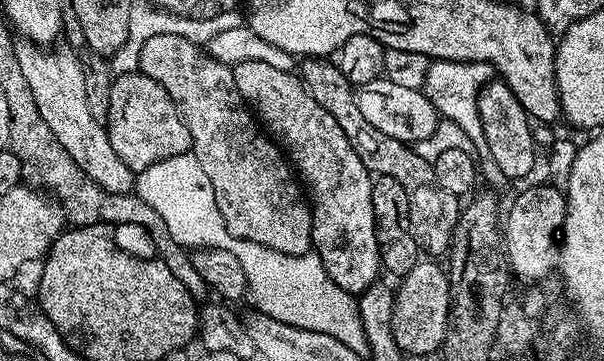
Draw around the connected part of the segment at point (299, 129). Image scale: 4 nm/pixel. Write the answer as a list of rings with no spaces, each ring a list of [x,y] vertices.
[[[250,60],[233,66],[233,83],[243,100],[253,103],[266,132],[275,139],[283,137],[282,148],[309,194],[311,243],[329,279],[349,294],[365,292],[369,285],[380,280],[381,262],[373,215],[373,175],[357,159],[353,143],[345,139],[345,131],[337,127],[337,119],[309,95],[302,76],[277,70],[270,63]]]

